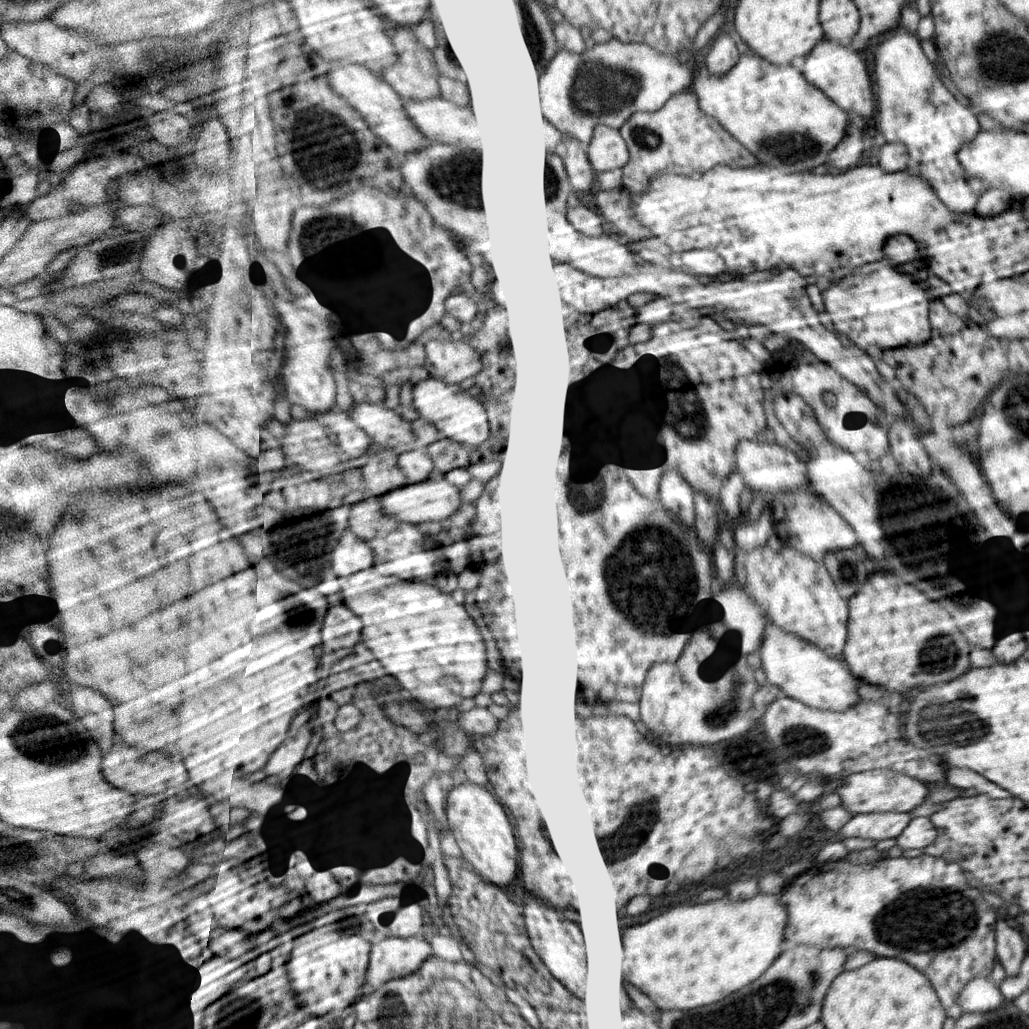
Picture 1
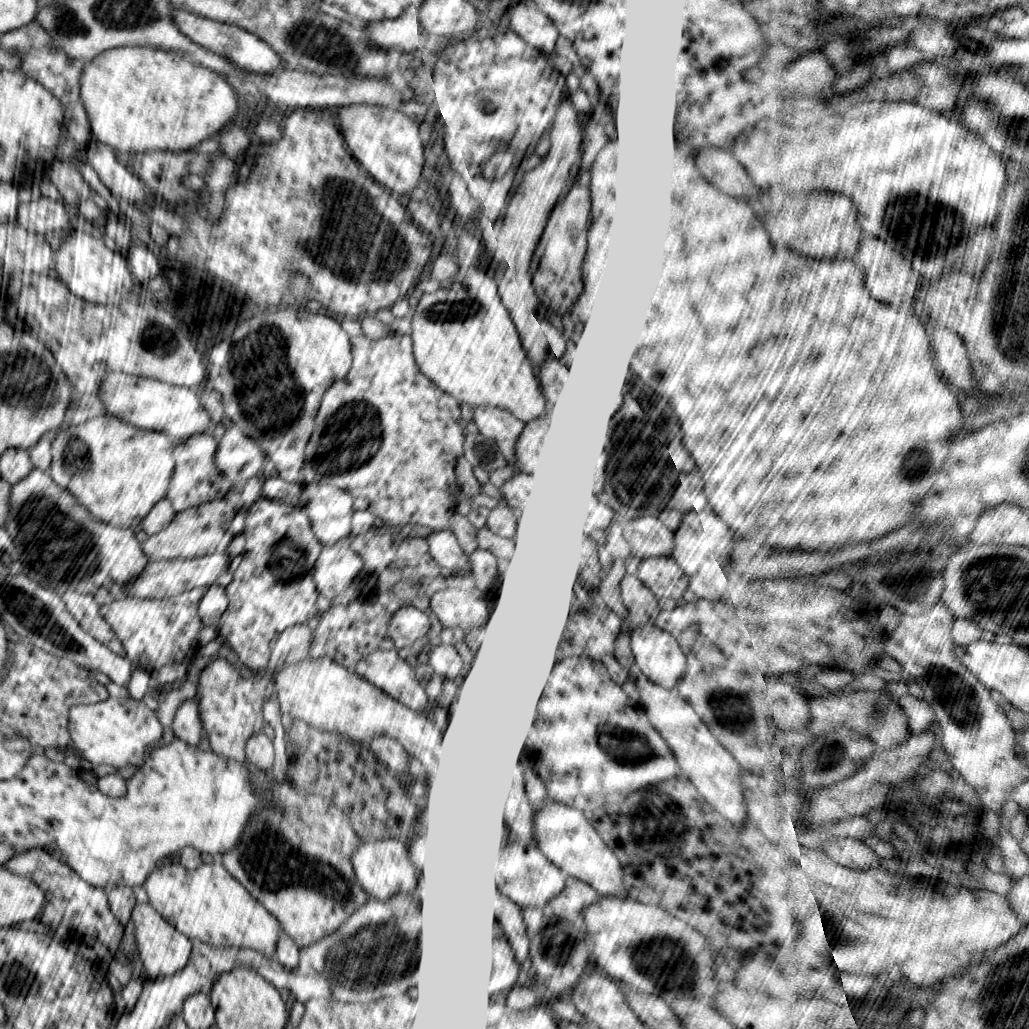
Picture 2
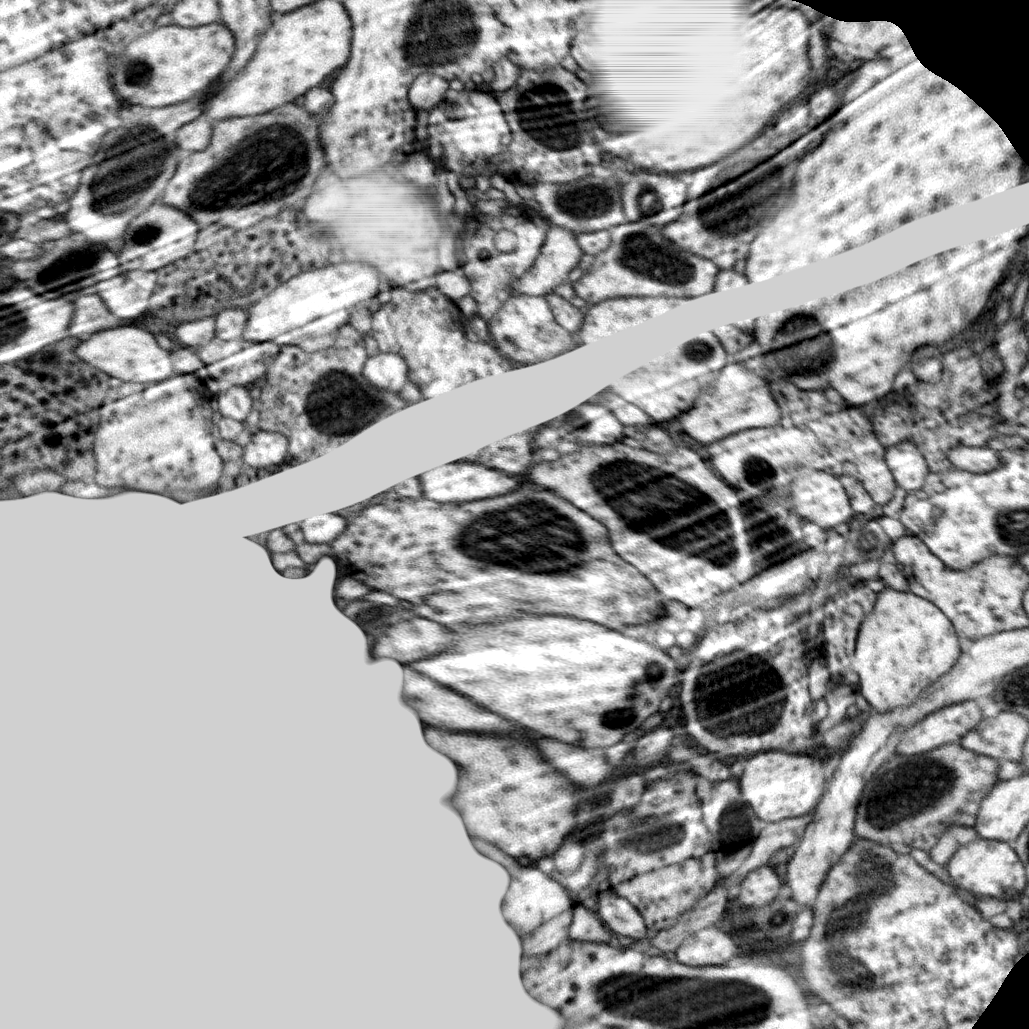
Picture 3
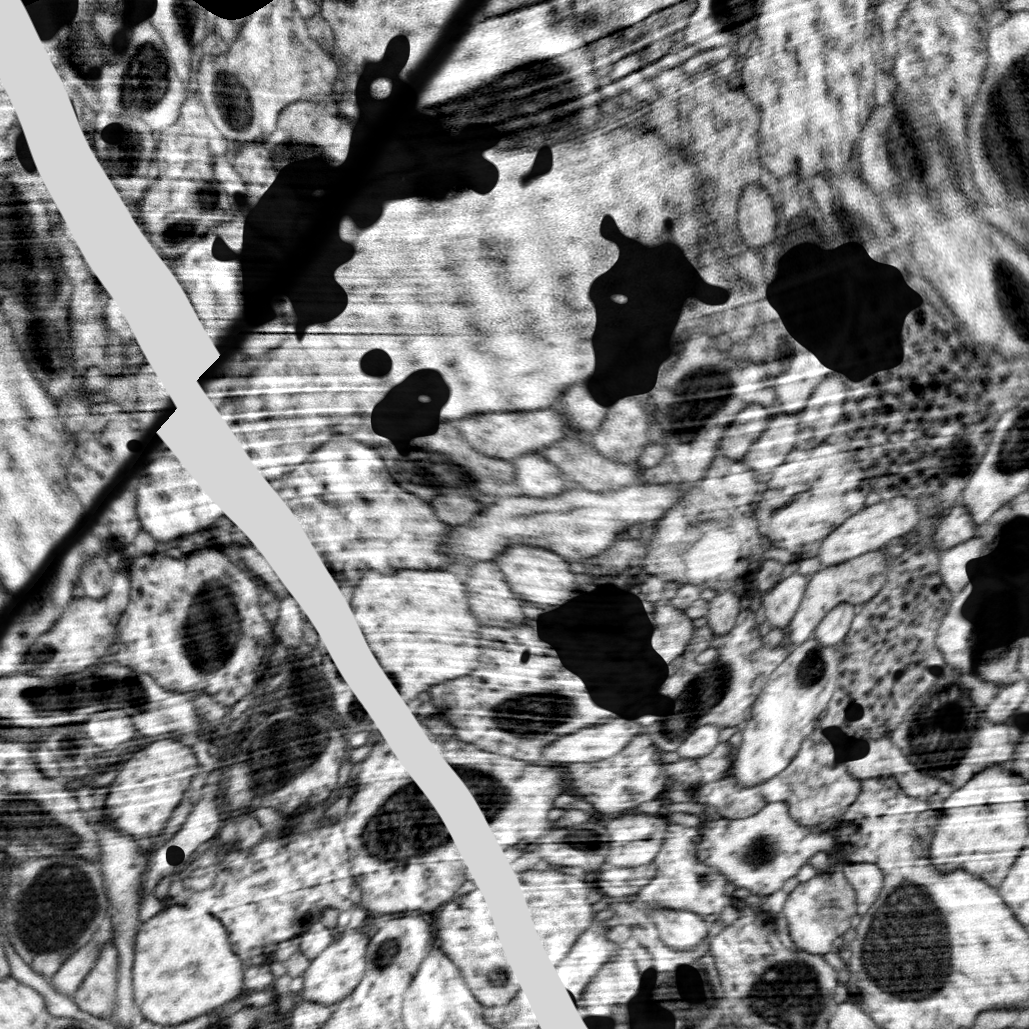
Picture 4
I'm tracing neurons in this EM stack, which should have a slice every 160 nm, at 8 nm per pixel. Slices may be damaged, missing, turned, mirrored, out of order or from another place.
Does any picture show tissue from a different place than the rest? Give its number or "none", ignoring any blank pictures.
none

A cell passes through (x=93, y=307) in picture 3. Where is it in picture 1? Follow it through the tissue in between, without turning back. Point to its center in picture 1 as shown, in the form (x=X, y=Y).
(x=413, y=77)

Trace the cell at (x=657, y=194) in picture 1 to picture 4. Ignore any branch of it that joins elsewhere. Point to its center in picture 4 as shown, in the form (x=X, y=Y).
(x=935, y=947)

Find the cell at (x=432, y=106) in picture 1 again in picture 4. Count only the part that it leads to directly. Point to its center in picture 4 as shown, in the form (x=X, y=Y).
(x=960, y=564)

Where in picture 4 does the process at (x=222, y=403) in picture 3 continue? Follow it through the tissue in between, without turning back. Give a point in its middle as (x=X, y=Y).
(x=782, y=601)

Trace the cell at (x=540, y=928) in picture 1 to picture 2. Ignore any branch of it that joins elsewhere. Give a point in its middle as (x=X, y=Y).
(x=249, y=52)

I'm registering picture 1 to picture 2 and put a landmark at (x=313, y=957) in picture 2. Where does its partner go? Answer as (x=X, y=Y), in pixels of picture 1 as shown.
(x=701, y=76)

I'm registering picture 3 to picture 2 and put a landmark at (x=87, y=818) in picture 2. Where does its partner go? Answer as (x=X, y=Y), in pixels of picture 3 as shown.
(x=423, y=39)

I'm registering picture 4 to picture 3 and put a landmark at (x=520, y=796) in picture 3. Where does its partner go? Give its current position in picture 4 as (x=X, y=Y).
(x=312, y=516)

